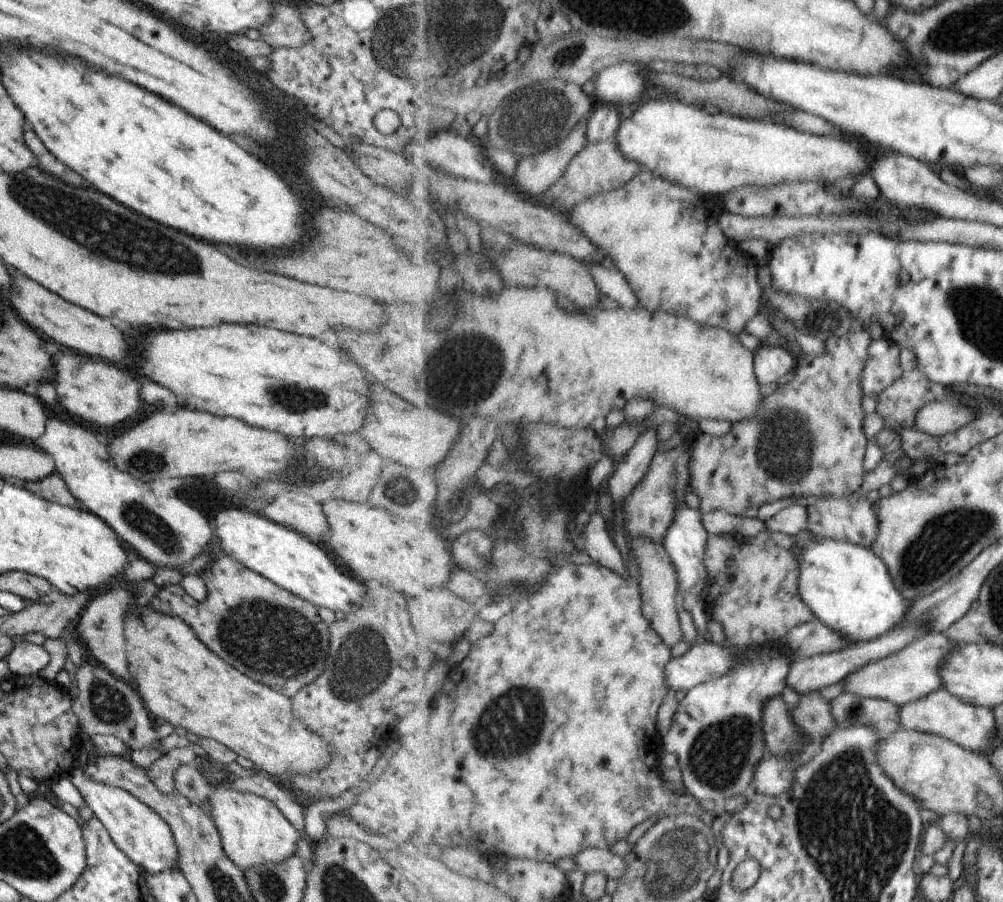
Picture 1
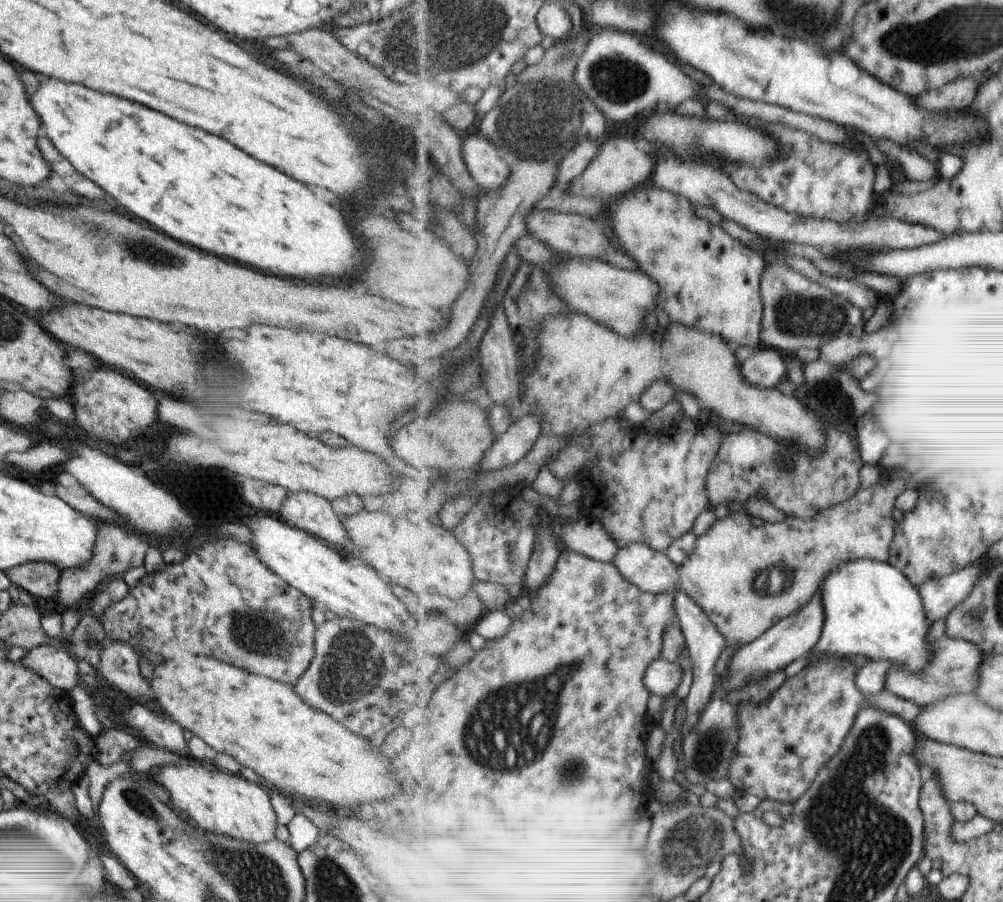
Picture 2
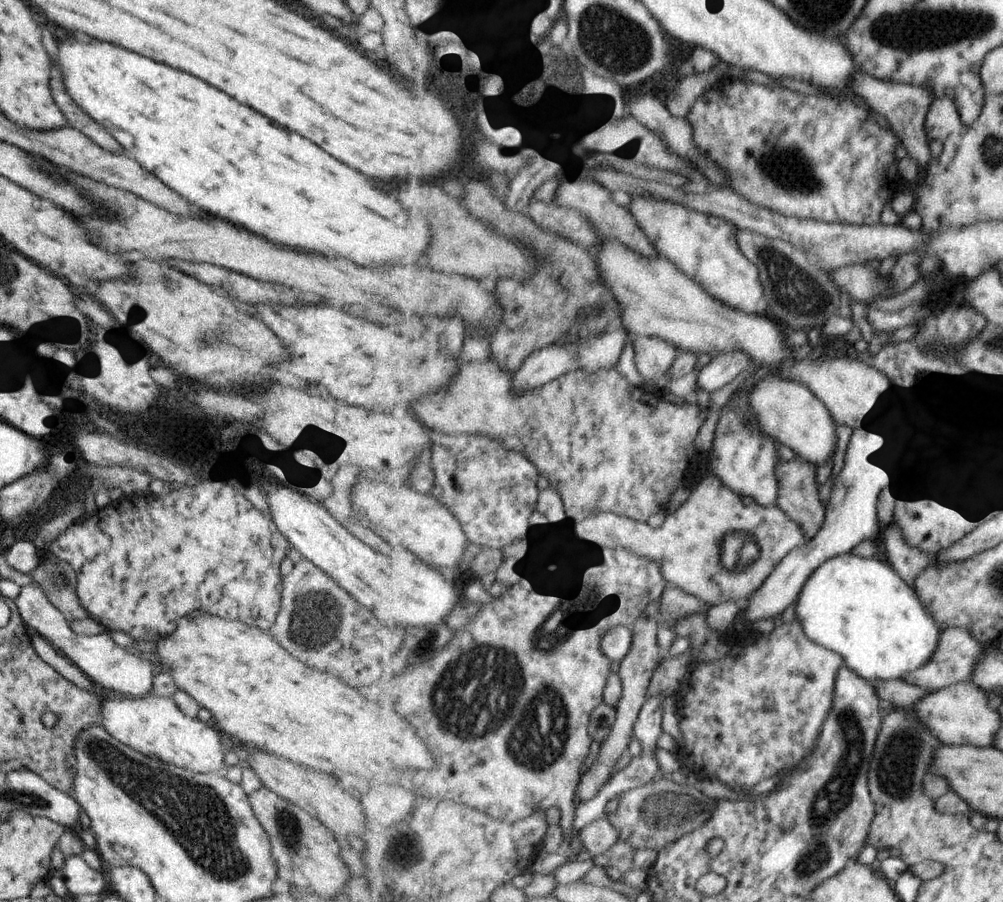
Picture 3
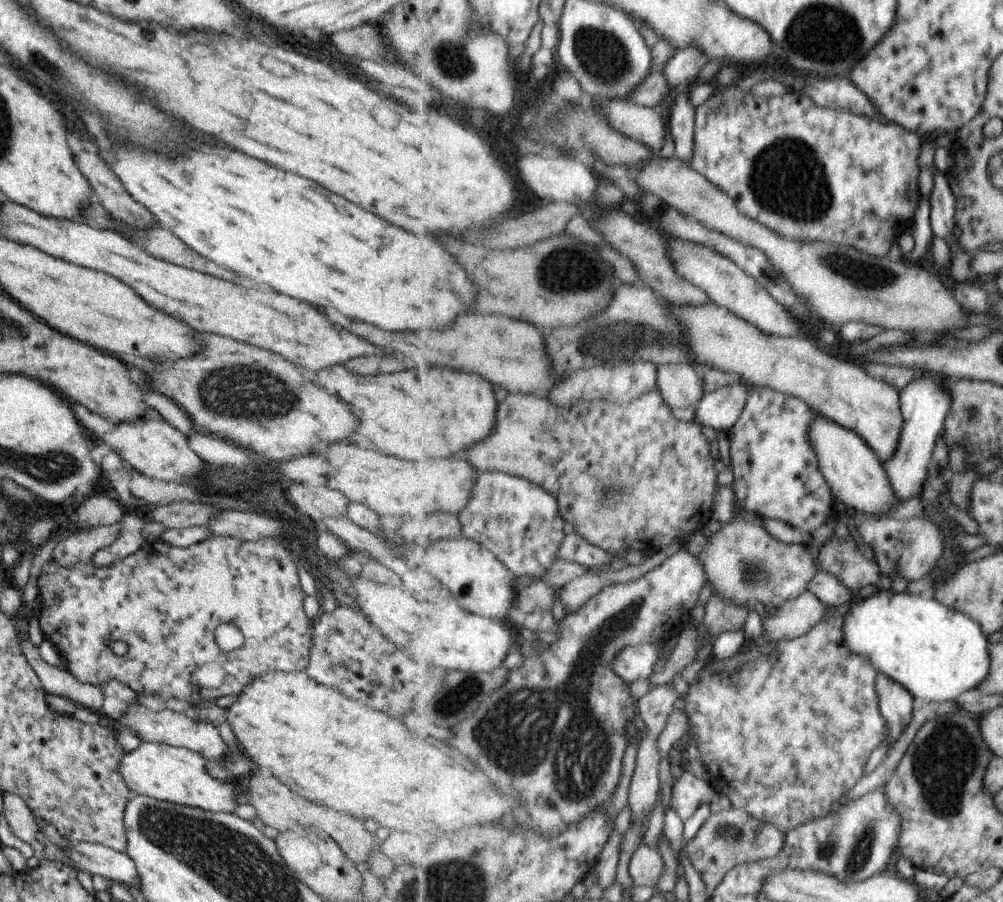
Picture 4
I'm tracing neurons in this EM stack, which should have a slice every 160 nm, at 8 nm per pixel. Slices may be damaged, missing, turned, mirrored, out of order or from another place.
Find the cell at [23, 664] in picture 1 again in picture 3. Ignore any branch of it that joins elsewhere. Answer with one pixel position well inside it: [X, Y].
[116, 669]

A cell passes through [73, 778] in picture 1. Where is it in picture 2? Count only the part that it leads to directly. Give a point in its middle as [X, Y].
[189, 869]

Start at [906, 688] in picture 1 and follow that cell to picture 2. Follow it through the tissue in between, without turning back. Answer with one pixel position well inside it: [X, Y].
[957, 670]

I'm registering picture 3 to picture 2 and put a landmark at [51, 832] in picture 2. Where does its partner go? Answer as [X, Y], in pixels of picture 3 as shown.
[12, 770]

